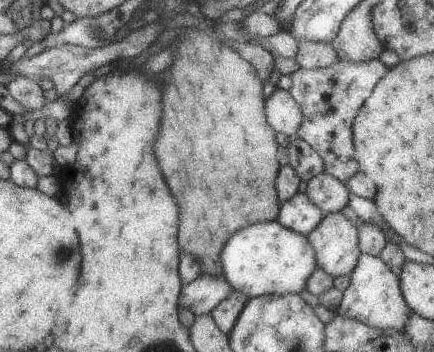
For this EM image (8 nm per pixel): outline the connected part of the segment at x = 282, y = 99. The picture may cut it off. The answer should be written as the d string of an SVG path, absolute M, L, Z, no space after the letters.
M275 89L264 100L264 111L268 125L275 132L290 138L296 136L295 132L302 120L301 109L287 90Z

